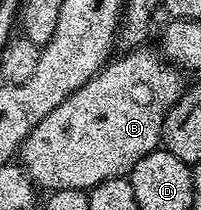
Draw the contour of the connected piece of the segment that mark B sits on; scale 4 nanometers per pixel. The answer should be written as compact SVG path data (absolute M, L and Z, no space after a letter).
M137 48L113 57L82 88L78 88L50 116L46 116L33 128L30 136L20 145L19 165L30 175L41 191L82 190L102 184L111 178L122 178L151 150L161 145L160 137L168 110L184 95L185 75L173 66L159 49Z

